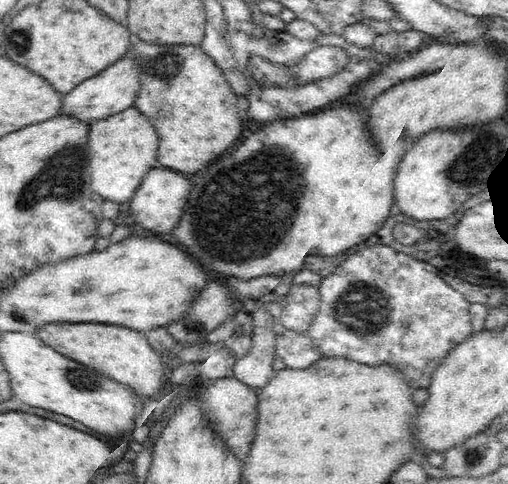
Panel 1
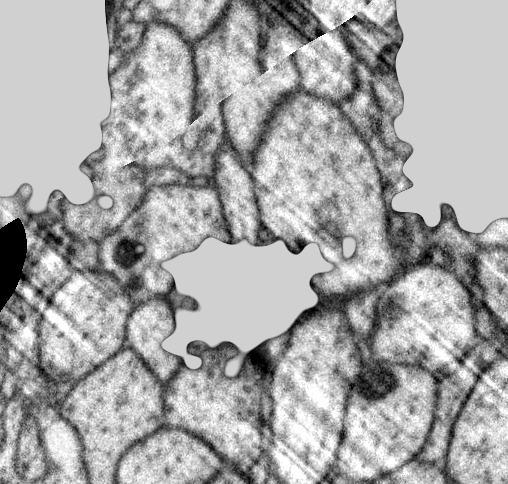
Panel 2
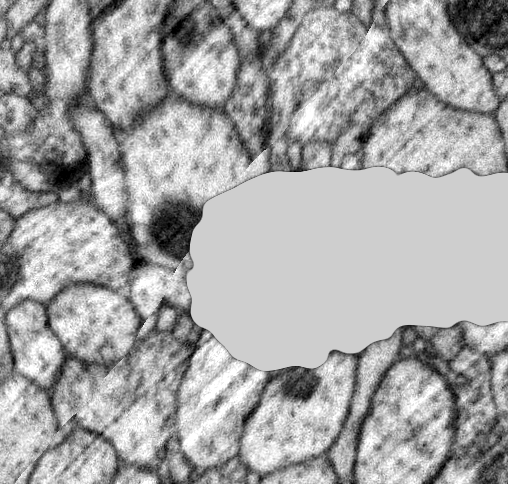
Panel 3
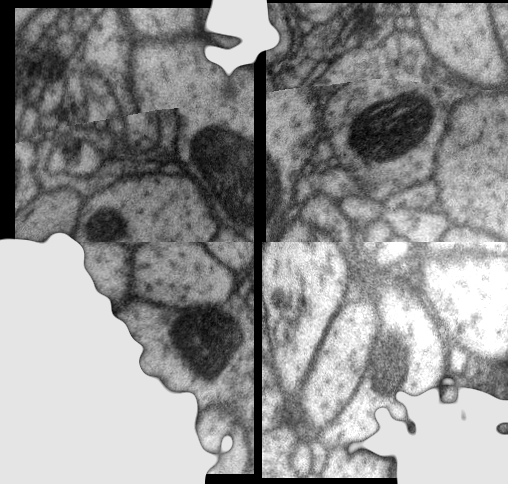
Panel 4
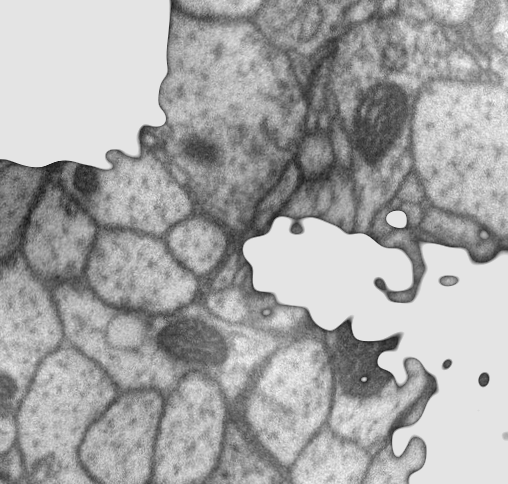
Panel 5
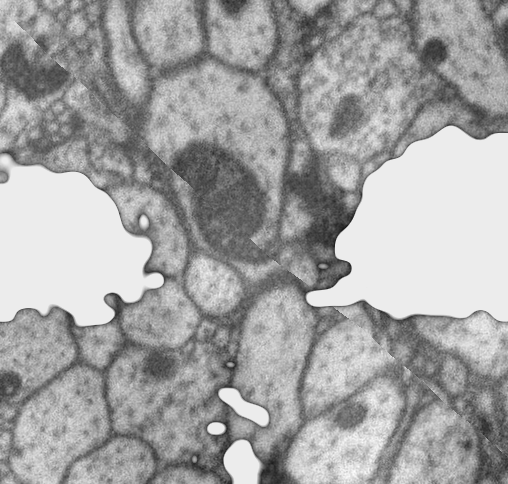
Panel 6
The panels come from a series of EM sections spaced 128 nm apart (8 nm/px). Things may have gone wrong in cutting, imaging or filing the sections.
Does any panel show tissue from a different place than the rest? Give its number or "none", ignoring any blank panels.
none

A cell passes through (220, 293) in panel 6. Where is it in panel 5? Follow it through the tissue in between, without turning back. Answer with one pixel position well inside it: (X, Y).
(200, 245)

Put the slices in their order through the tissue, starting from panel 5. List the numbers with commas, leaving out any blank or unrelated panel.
5, 4, 1, 6, 3, 2

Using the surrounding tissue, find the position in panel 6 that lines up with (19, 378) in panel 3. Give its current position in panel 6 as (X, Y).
(76, 370)

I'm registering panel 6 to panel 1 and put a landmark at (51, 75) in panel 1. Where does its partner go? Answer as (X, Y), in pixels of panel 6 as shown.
(57, 362)

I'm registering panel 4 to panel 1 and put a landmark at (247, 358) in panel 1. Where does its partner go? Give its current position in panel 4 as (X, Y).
(407, 239)

